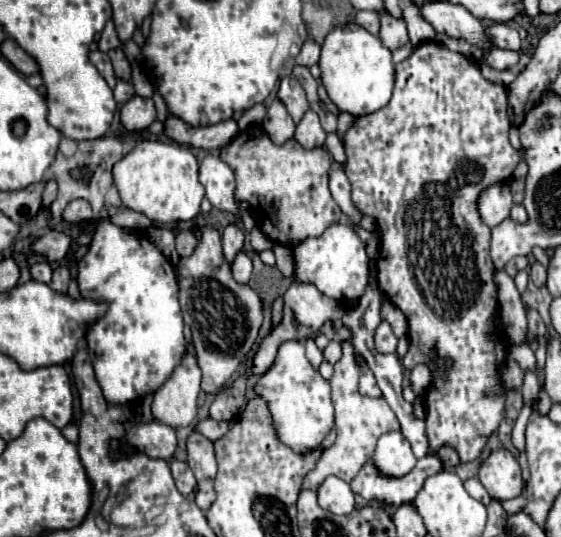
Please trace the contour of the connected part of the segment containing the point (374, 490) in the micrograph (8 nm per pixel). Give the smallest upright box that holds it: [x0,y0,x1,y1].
[350,453,442,507]

